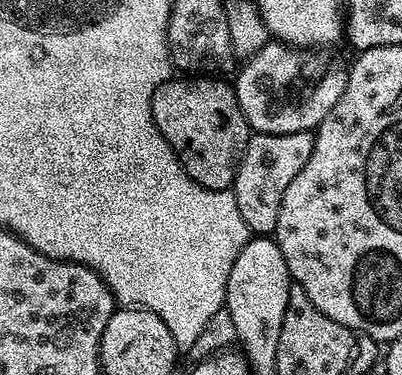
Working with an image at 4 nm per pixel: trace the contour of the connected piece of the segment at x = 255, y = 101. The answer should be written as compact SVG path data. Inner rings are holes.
M269 40L265 46L259 48L250 58L244 59L245 66L236 71L235 89L239 108L243 108L243 116L247 120L250 131L259 134L286 134L287 132L303 132L304 130L316 131L317 126L339 104L339 96L343 96L346 71L325 70L321 71L315 63L309 62L308 53L292 46L286 46L284 42Z

